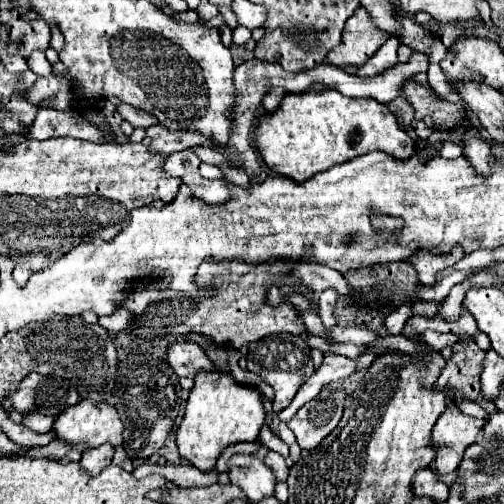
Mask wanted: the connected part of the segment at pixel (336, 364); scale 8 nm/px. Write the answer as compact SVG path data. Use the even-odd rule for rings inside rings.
M386 349L384 353L370 353L370 351L368 351L368 353L360 355L358 359L348 359L348 357L336 355L336 353L326 353L326 355L324 355L324 361L322 361L322 365L320 365L320 369L316 369L316 371L312 373L312 377L298 389L296 397L292 399L292 403L290 403L286 409L282 409L282 411L278 413L280 421L292 419L292 415L294 415L304 403L308 403L310 399L314 399L314 397L320 393L320 389L322 389L324 385L328 385L328 383L332 383L332 381L338 381L338 379L346 379L346 377L350 377L350 375L356 373L356 371L366 371L374 359L378 359L380 355L386 355L386 353L394 353L394 351L392 351L392 349Z

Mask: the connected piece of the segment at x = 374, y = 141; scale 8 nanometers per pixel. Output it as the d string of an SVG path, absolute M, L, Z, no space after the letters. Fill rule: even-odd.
M312 87L304 95L286 95L276 115L262 117L256 129L256 147L274 173L296 183L370 151L390 153L394 159L408 159L414 153L414 141L398 125L388 105L376 99L352 99L326 87Z

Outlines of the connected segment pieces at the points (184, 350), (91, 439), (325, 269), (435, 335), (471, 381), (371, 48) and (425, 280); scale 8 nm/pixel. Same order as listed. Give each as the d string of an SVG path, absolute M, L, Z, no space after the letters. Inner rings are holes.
M192 341L172 343L168 349L168 363L172 365L172 369L176 371L178 377L190 377L190 379L194 379L196 373L200 373L200 371L214 369L212 361L206 357L202 347L198 347Z
M80 401L78 405L62 411L54 423L56 437L68 445L84 443L86 449L100 447L110 443L112 447L120 447L122 437L122 421L116 409L108 403L88 403Z
M296 263L290 271L290 277L298 279L304 287L308 287L310 291L324 291L326 287L334 287L340 295L348 295L348 285L346 279L342 277L342 273L330 269L328 265L322 263Z
M426 329L422 335L422 341L424 341L424 345L426 347L446 347L446 345L454 345L456 341L458 341L458 337L456 335L444 335L444 333L438 333L438 331L430 331L430 329Z
M472 339L458 341L454 347L452 363L456 363L456 379L454 379L454 391L462 395L462 399L476 401L480 397L480 375L484 371L484 355Z
M360 7L356 13L348 19L344 33L342 33L342 43L336 45L328 55L328 63L336 63L338 67L362 67L386 41L382 39L384 31L380 31L366 15L366 11Z
M460 246L454 247L450 253L442 255L428 255L428 251L420 251L410 257L410 263L416 267L416 271L420 275L420 283L426 287L432 287L436 283L436 275L442 269L455 265L464 255Z

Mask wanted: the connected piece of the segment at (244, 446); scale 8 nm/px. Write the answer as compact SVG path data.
M238 443L238 445L232 445L232 447L228 447L220 457L224 459L224 461L228 461L232 455L236 455L236 453L256 453L256 449L258 449L258 443Z

